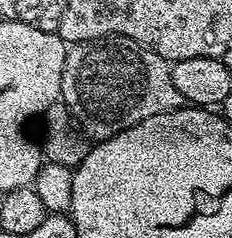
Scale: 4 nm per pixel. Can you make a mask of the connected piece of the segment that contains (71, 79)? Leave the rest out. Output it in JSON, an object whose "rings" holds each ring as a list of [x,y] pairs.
{"rings":[[[107,36],[100,40],[87,40],[72,45],[65,53],[65,65],[61,75],[61,94],[59,100],[69,108],[74,121],[79,125],[80,131],[86,137],[100,142],[134,128],[150,120],[152,116],[178,112],[186,107],[183,94],[171,82],[171,64],[154,52],[147,52],[134,45],[133,41],[123,36]]]}

